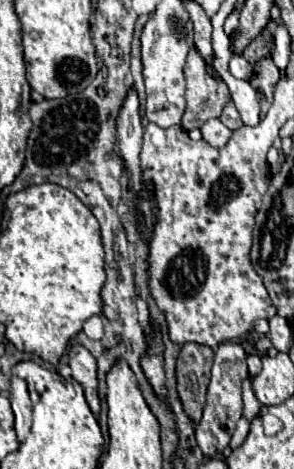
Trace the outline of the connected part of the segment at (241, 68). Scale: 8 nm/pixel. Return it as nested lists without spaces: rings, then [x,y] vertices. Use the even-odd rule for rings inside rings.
[[[232,57],[230,59],[230,73],[236,77],[236,79],[244,79],[248,81],[250,79],[250,63],[244,59],[244,57]]]

